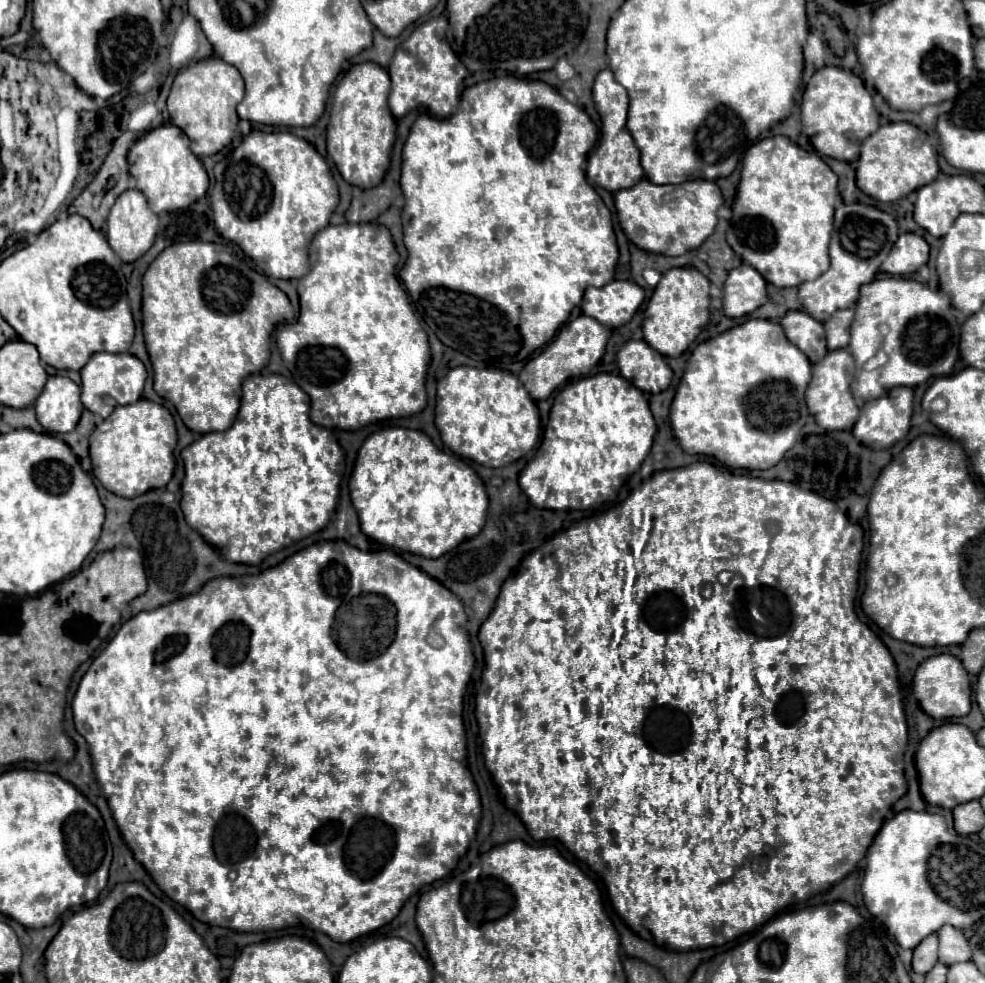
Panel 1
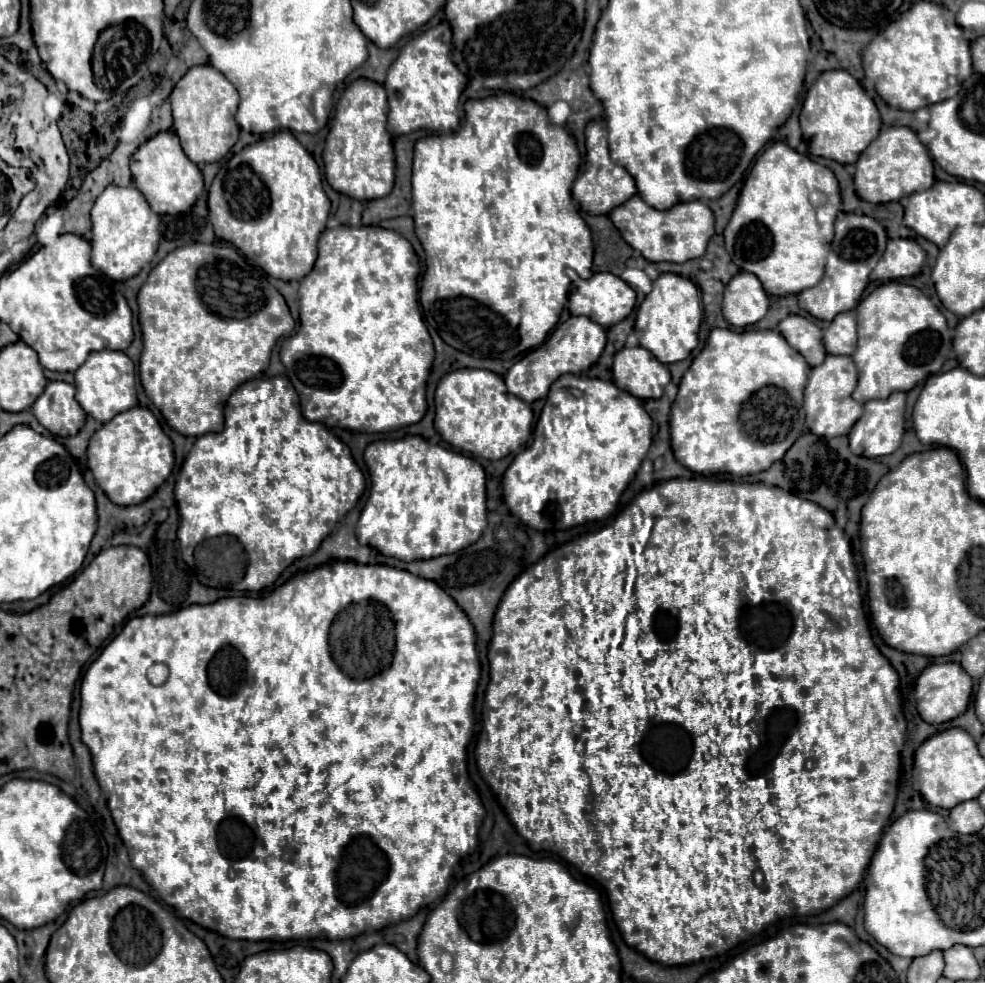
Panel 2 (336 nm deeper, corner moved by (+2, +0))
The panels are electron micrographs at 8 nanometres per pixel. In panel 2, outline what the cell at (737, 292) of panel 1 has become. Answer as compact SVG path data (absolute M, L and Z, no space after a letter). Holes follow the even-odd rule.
M738 272L724 290L722 314L732 326L750 326L764 318L768 310L768 294L760 280L750 272Z

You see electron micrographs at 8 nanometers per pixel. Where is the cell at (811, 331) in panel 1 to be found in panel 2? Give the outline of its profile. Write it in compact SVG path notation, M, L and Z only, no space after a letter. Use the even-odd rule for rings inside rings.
M786 316L778 324L778 332L798 350L810 366L818 366L826 358L826 350L822 346L822 330L804 316Z

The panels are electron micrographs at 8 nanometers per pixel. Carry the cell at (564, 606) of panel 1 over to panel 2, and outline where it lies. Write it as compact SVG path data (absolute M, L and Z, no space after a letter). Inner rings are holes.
M672 478L672 480L664 480L664 482L656 482L656 484L654 484L654 486L650 486L650 488L646 488L646 490L644 490L644 492L642 492L642 494L638 494L638 496L636 496L636 500L634 500L634 502L632 502L632 504L630 504L630 506L628 506L628 508L626 508L626 510L622 510L622 511L621 511L621 512L620 512L620 514L616 514L616 516L614 516L614 520L612 520L612 522L610 522L610 524L606 524L606 526L604 526L604 528L600 528L600 530L596 530L596 532L590 532L590 534L584 534L584 536L580 536L580 538L576 538L576 540L572 540L572 542L566 542L566 544L562 544L562 548L558 548L558 550L552 550L552 552L548 552L548 554L546 554L546 556L544 556L544 558L542 558L542 560L538 560L538 562L536 562L536 564L532 564L532 566L530 566L530 568L526 568L526 570L524 570L524 572L522 572L522 574L520 574L520 576L518 576L518 578L516 578L516 580L514 580L514 582L512 582L512 584L510 584L510 586L508 586L508 590L506 590L506 592L504 592L504 596L502 596L502 600L500 600L500 604L498 604L498 610L496 610L496 616L494 616L494 624L492 624L492 640L490 640L490 646L488 646L488 660L490 660L490 684L488 684L488 688L486 688L486 695L485 695L485 703L484 703L484 715L483 715L483 726L482 726L482 736L480 736L480 738L478 738L478 746L476 746L476 760L477 760L477 765L478 765L478 770L480 770L480 774L482 774L482 776L484 776L484 780L486 780L486 782L488 782L488 784L490 784L490 788L492 788L492 790L493 790L493 792L494 792L494 793L495 793L495 795L496 795L496 797L497 797L497 799L498 799L498 800L500 800L500 804L502 804L502 806L504 806L504 810L505 810L505 811L506 811L506 814L508 814L508 818L510 818L510 820L512 820L512 824L514 824L514 826L516 826L516 830L518 830L518 832L520 832L520 834L522 834L522 836L524 836L524 838L526 838L526 840L528 840L528 844L530 844L530 846L532 846L532 848L534 848L534 850L550 850L550 852L554 852L554 854L558 854L558 856L560 856L560 858L564 858L564 860L568 860L568 862L570 862L570 864L574 864L574 866L576 866L576 868L578 868L578 870L580 870L580 872L584 872L584 874L586 874L586 876L590 876L590 878L594 878L594 880L596 880L596 882L598 882L598 884L600 884L600 886L602 886L602 888L604 888L604 890L606 890L606 896L608 896L608 904L610 904L610 910L612 910L612 914L614 914L614 922L616 922L616 926L618 926L618 930L620 930L620 932L622 932L622 936L624 936L624 940L626 940L626 944L628 944L628 946L632 946L632 948L636 948L636 950L638 950L638 952L642 952L642 954L644 954L644 956L648 956L648 958L650 958L650 960L652 960L652 962L658 962L658 964L664 964L664 966L682 966L682 964L690 964L690 962L698 962L698 960L702 960L702 958L714 958L714 956L718 956L718 954L722 954L722 952L726 952L726 950L730 950L730 948L734 948L734 946L736 946L736 944L740 944L740 942L744 942L744 940L748 940L748 938L750 938L750 936L754 936L754 934L758 934L758 932L762 932L762 930L764 930L764 926L768 926L768 924L772 924L772 922L776 922L776 920L780 920L780 918L786 918L786 916L792 916L792 914L794 914L794 916L806 916L806 914L818 914L818 912L824 912L824 910L828 910L828 908L830 908L830 906L834 906L834 904L836 904L836 902L838 902L838 900L840 900L840 898L844 898L844 896L848 896L848 894L850 894L850 892L852 892L852 890L854 890L854 888L856 888L856 886L858 886L858 882L860 882L860 880L862 880L862 878L864 878L864 870L866 870L866 868L868 868L868 864L870 864L870 854L874 854L874 846L878 846L878 838L880 838L880 836L882 836L882 828L884 828L884 827L885 827L885 825L886 825L886 822L888 822L888 818L890 818L890 814L892 814L892 810L894 810L894 800L896 800L896 788L898 788L898 770L900 770L900 768L901 768L901 762L900 762L900 753L901 753L901 752L902 752L902 749L903 749L903 746L904 746L904 734L906 734L906 720L905 720L905 717L904 717L904 714L903 714L903 711L902 711L902 703L901 703L901 697L900 697L900 694L899 694L899 690L898 690L898 687L899 687L899 676L898 676L898 674L897 674L897 672L896 672L896 670L894 670L894 668L892 668L892 664L890 664L890 662L888 662L888 660L886 660L886 658L884 658L884 656L882 656L882 654L880 654L880 650L878 650L878 648L876 648L876 646L874 646L874 642L872 642L872 637L871 637L871 633L870 633L870 629L869 629L869 620L868 620L868 617L867 617L867 615L866 615L866 613L865 613L865 611L864 611L864 608L863 608L863 598L862 598L862 596L861 596L861 594L860 594L860 587L859 587L859 581L858 581L858 574L857 574L857 567L856 567L856 565L855 565L855 563L854 563L854 560L852 560L852 550L850 550L850 540L848 540L848 536L846 536L846 534L844 534L844 530L842 530L842 528L838 528L838 526L836 526L836 522L834 522L834 516L832 516L832 514L830 514L830 512L828 512L828 510L822 510L822 506L818 506L818 504L814 504L814 502L806 502L806 500L804 500L804 498L798 498L798 494L796 494L796 492L793 492L793 491L786 491L786 490L784 490L784 488L778 488L778 486L768 486L768 484L762 484L762 482L756 482L756 483L750 483L750 482L731 482L731 481L724 481L724 480L719 480L719 481L718 481L718 480L713 480L713 479L710 479L710 478L709 478L709 480L708 480L708 479L707 479L707 478L689 478L689 479L688 479L688 478Z

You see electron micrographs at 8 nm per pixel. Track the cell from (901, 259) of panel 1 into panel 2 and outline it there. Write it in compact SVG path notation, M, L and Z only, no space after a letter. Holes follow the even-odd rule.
M912 238L888 240L888 248L870 274L872 280L898 280L918 274L924 266L926 252Z

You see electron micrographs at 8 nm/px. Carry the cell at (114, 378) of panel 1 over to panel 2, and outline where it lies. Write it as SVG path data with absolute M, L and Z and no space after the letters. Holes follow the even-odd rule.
M100 350L90 354L90 358L76 370L76 398L80 406L96 418L98 422L108 422L116 414L134 408L138 404L136 400L136 374L134 374L134 362L124 354L116 350Z

